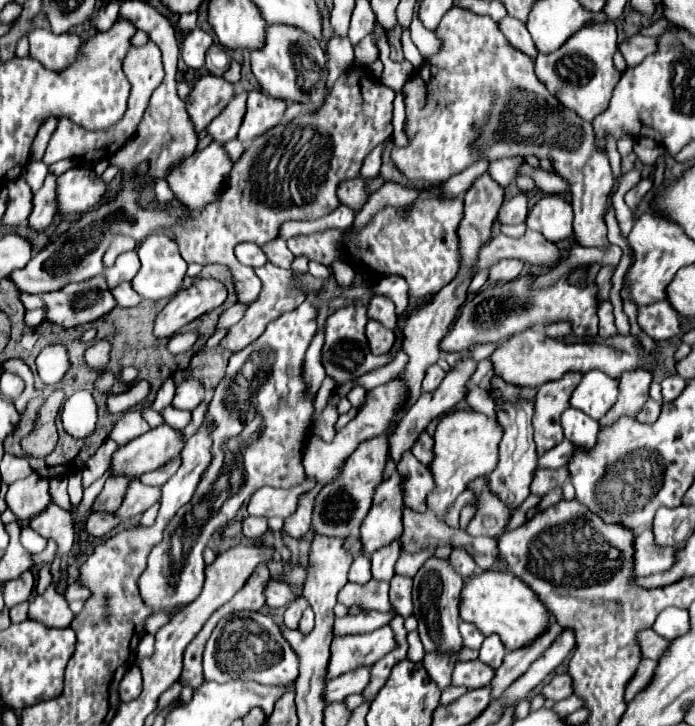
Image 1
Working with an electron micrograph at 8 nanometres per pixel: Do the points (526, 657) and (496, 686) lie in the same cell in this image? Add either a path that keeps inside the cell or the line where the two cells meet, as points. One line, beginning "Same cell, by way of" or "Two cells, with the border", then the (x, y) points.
Same cell, by way of (504, 679)

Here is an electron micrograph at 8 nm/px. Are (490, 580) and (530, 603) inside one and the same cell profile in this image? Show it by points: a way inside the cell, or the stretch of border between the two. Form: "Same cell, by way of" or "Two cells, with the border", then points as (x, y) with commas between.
Same cell, by way of (523, 606)

